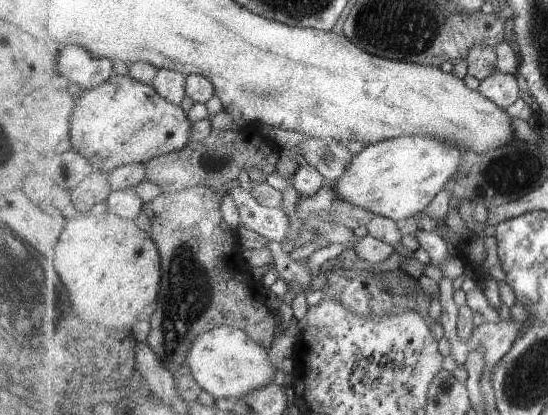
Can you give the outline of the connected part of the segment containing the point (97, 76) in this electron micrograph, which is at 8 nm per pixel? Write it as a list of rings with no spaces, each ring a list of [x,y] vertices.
[[[66,45],[61,47],[57,66],[59,76],[70,80],[75,91],[89,90],[111,78],[113,63],[109,58],[96,57],[83,46]]]

